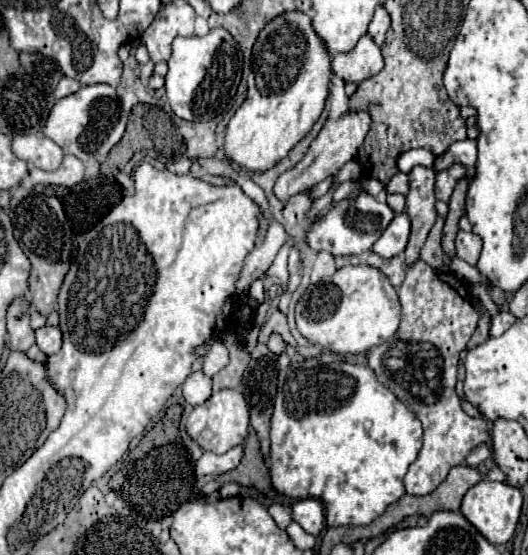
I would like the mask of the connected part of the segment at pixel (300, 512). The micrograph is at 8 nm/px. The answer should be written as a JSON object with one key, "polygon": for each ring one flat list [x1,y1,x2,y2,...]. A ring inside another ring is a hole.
{"polygon":[[302,499,292,505,292,519,310,535,318,537,324,527,324,505,318,499]]}

